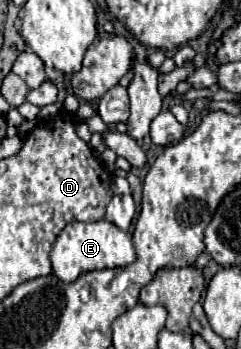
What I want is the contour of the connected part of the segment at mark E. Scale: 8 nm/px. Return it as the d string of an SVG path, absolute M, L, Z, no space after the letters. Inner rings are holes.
M100 219L100 221L90 221L90 223L80 223L80 221L70 221L58 239L52 245L50 251L50 261L52 261L52 273L60 281L74 281L80 273L94 271L94 269L114 269L114 267L126 267L134 263L136 251L132 245L132 239L126 231L116 227L114 223Z

